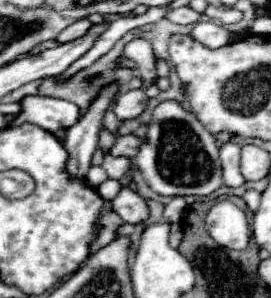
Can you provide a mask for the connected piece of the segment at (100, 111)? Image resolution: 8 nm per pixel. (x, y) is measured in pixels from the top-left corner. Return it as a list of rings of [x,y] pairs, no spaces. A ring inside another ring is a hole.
[[[116,86],[104,88],[98,100],[92,104],[92,108],[80,118],[80,122],[66,130],[66,136],[62,140],[68,152],[66,170],[68,170],[68,176],[74,180],[86,178],[92,154],[98,148],[98,132],[102,128],[104,112],[110,108],[114,94],[116,94]]]

